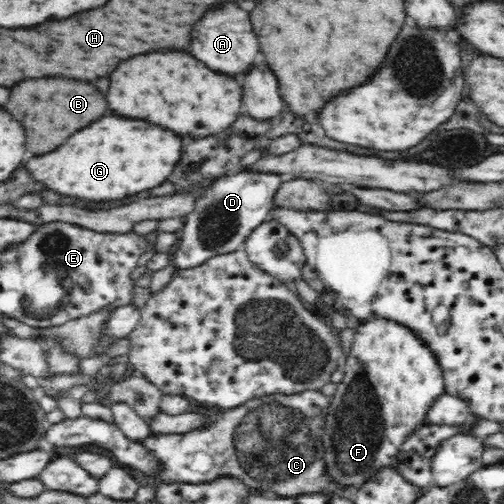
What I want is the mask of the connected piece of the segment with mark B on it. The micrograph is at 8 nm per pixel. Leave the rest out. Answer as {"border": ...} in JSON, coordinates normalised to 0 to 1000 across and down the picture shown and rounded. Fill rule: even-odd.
{"border":[[[127,155],[40,163],[32,175],[24,175],[20,198],[8,206],[8,214],[16,218],[16,226],[28,230],[32,242],[40,242],[44,250],[56,250],[48,258],[56,270],[56,298],[63,306],[91,306],[111,298],[147,262],[179,250],[183,242],[198,238],[214,222],[210,194],[183,167],[143,163]],[[36,198],[44,198],[44,210],[52,210],[56,222],[40,222],[40,226],[28,222],[28,214],[36,210]]]}

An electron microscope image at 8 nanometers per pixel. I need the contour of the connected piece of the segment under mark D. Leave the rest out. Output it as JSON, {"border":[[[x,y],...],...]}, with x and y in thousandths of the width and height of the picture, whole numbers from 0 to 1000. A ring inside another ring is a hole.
{"border":[[[478,333],[433,351],[393,397],[391,417],[373,429],[359,454],[357,484],[343,494],[351,532],[387,530],[435,504],[476,496],[494,464],[530,438],[540,421],[538,385],[552,377],[560,343]]]}

